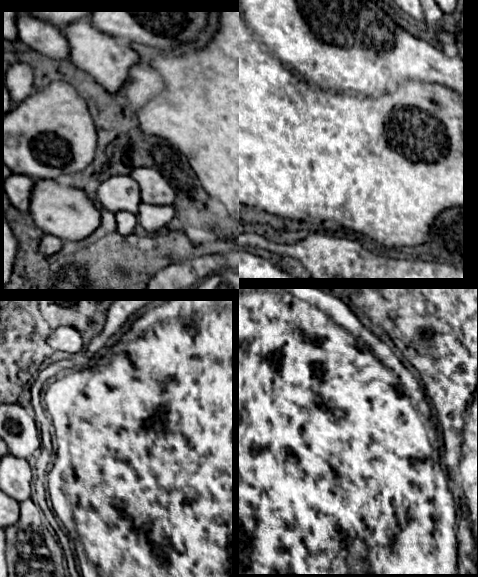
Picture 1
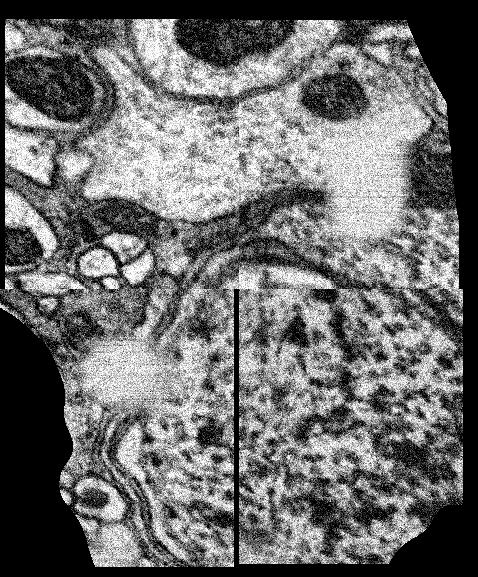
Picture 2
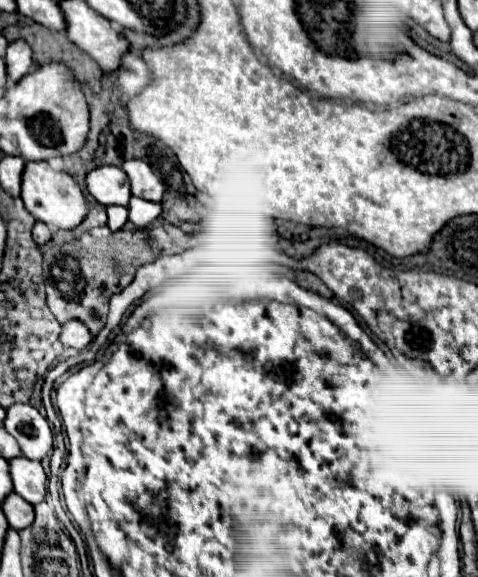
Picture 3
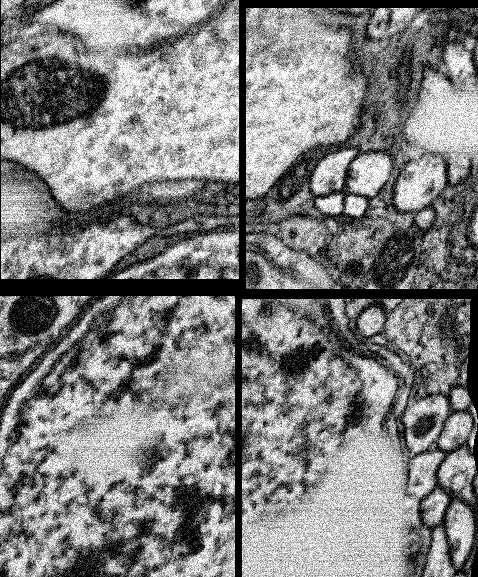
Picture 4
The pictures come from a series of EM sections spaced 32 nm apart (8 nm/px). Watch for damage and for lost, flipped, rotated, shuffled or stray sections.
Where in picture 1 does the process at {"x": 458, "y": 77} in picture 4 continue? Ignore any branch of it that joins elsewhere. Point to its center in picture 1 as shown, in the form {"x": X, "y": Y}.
{"x": 19, "y": 77}

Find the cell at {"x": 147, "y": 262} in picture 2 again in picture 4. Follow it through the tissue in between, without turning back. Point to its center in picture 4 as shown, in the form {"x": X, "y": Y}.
{"x": 332, "y": 205}

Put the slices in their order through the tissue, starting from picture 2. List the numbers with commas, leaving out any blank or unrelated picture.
2, 1, 3, 4

